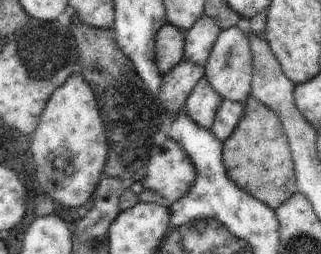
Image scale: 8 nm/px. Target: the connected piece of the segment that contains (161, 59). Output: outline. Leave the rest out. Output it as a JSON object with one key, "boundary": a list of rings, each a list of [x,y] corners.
{"boundary":[[[167,22],[156,34],[154,59],[163,76],[182,61],[185,46],[184,36],[183,31]]]}

